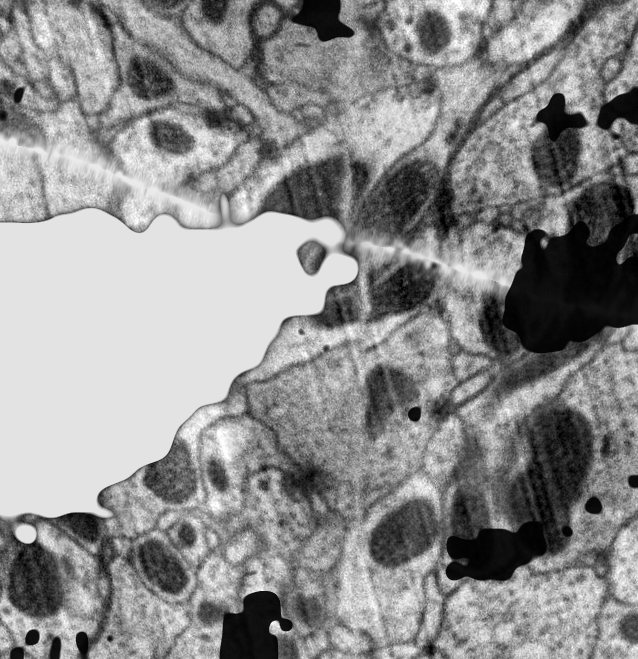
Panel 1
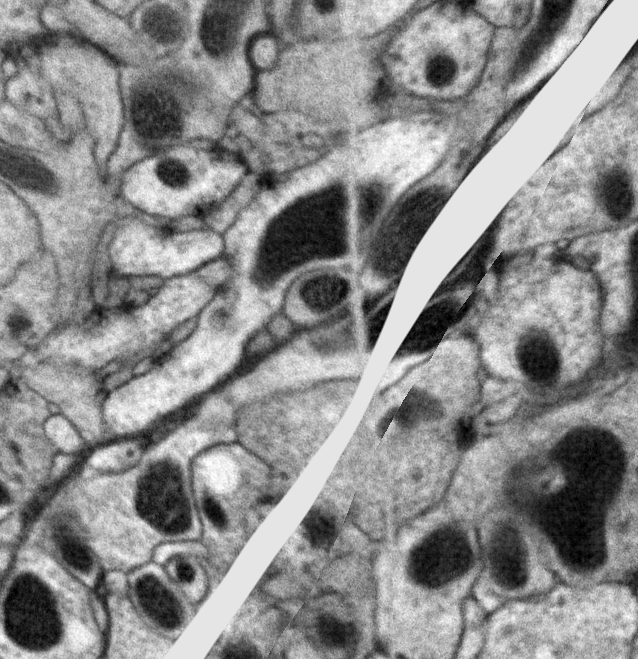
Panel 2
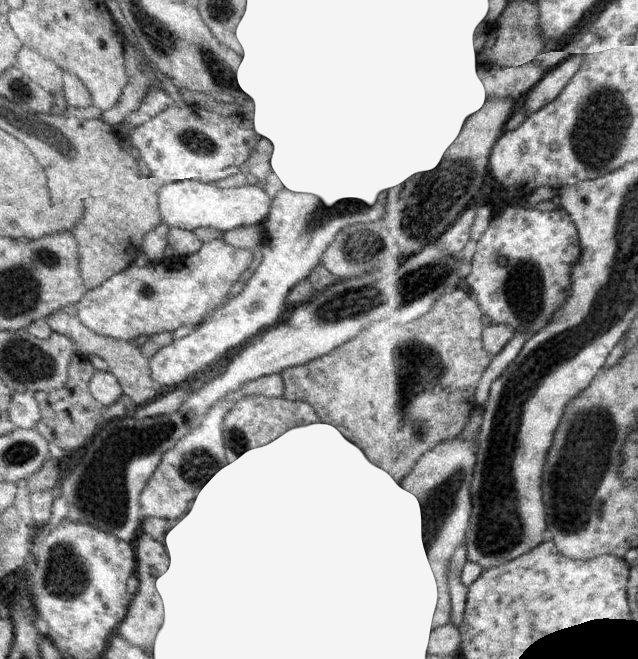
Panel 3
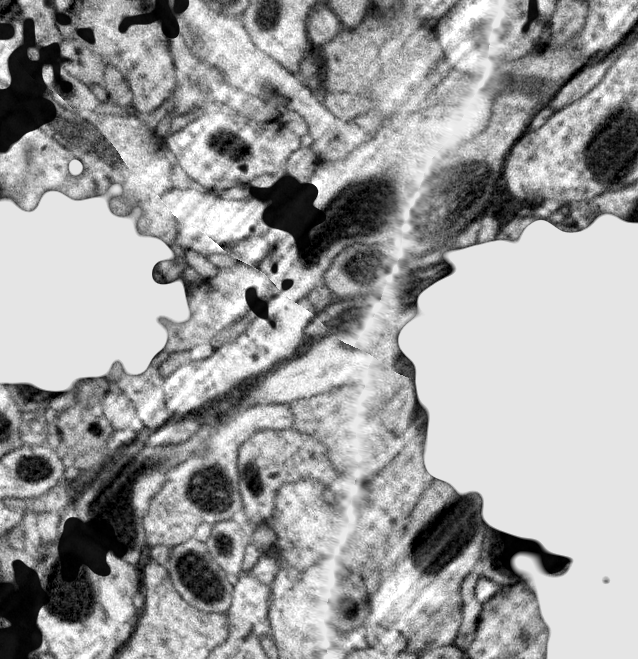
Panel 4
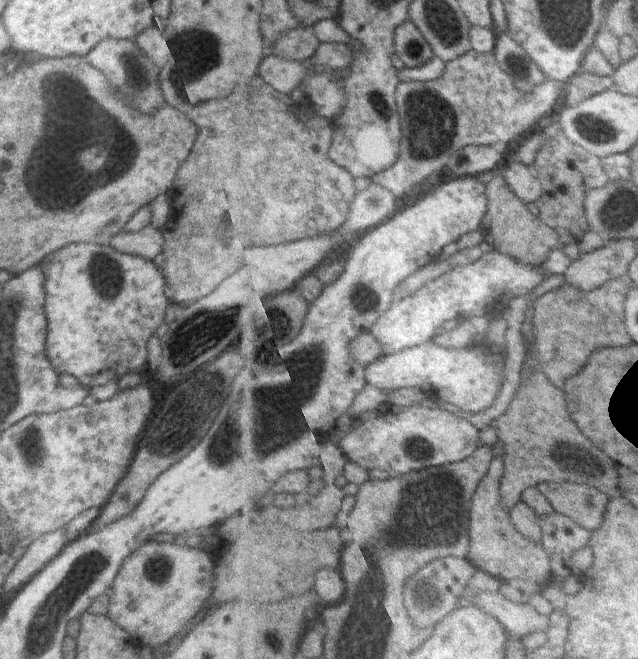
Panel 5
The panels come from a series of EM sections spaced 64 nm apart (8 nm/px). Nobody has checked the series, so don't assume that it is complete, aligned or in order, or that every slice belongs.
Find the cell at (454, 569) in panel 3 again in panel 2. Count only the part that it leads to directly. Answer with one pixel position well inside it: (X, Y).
(476, 617)

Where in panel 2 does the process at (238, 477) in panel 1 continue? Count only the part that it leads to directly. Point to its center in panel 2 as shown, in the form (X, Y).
(231, 479)

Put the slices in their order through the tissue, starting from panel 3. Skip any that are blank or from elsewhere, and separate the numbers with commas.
3, 4, 1, 2, 5

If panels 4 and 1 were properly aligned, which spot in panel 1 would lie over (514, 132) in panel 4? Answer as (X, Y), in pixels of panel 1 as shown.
(455, 135)

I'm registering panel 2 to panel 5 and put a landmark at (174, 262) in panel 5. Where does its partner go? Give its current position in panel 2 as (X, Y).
(465, 374)

